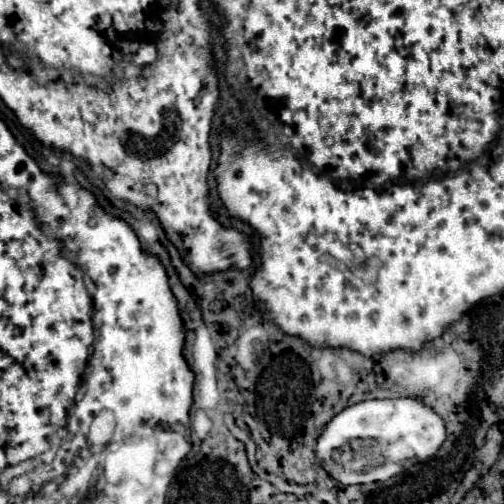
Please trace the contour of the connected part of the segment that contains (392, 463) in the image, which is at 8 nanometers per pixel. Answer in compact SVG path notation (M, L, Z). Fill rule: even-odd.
M372 399L346 407L324 427L316 443L316 457L320 467L342 485L374 483L414 465L414 457L418 461L432 457L444 441L444 421L422 399Z

